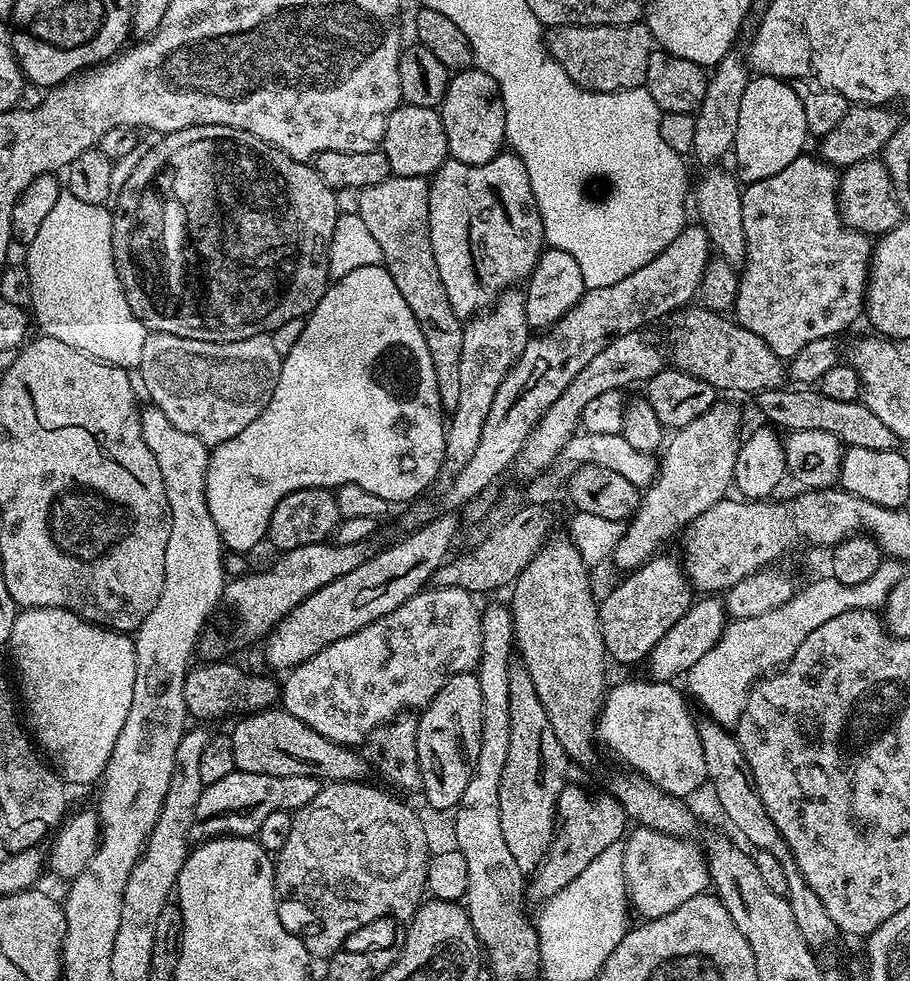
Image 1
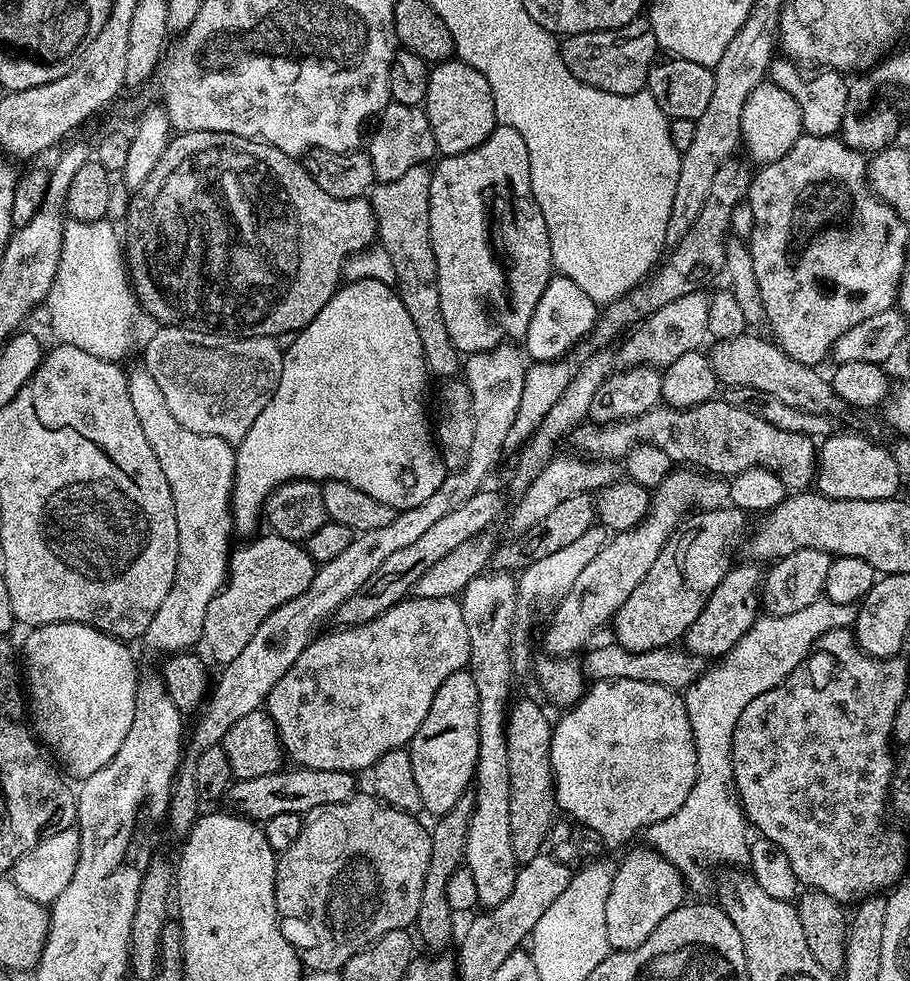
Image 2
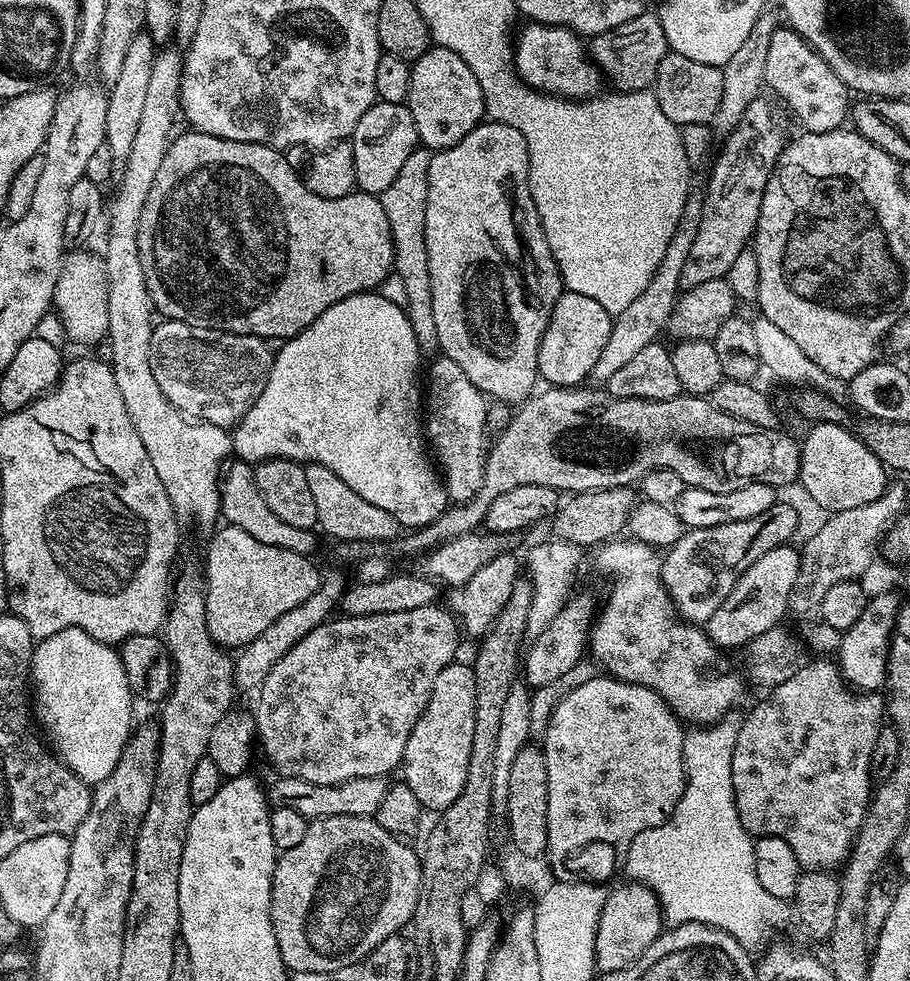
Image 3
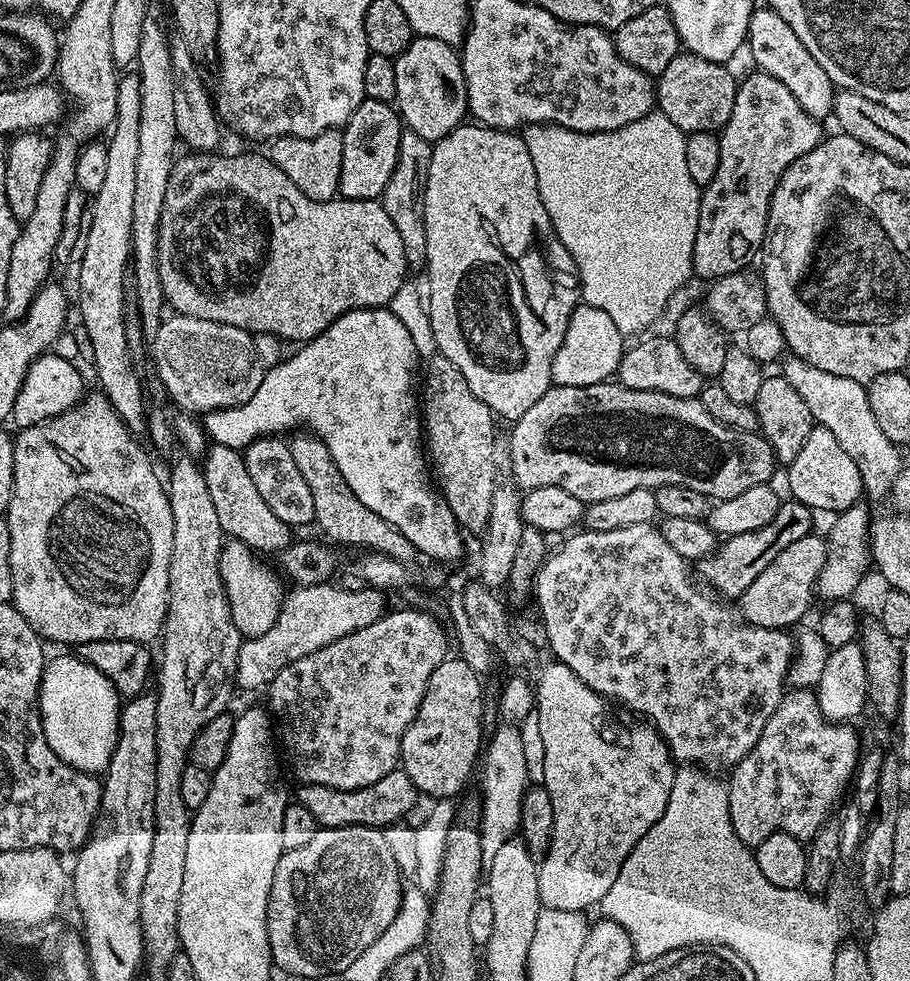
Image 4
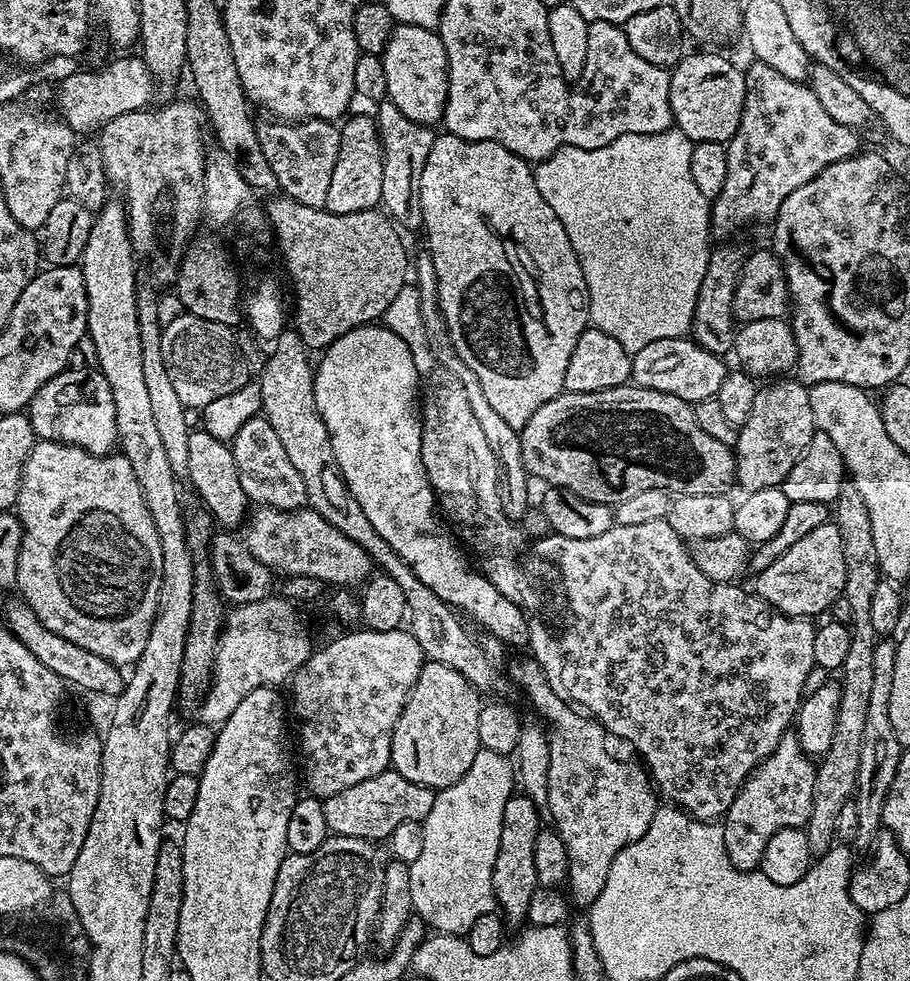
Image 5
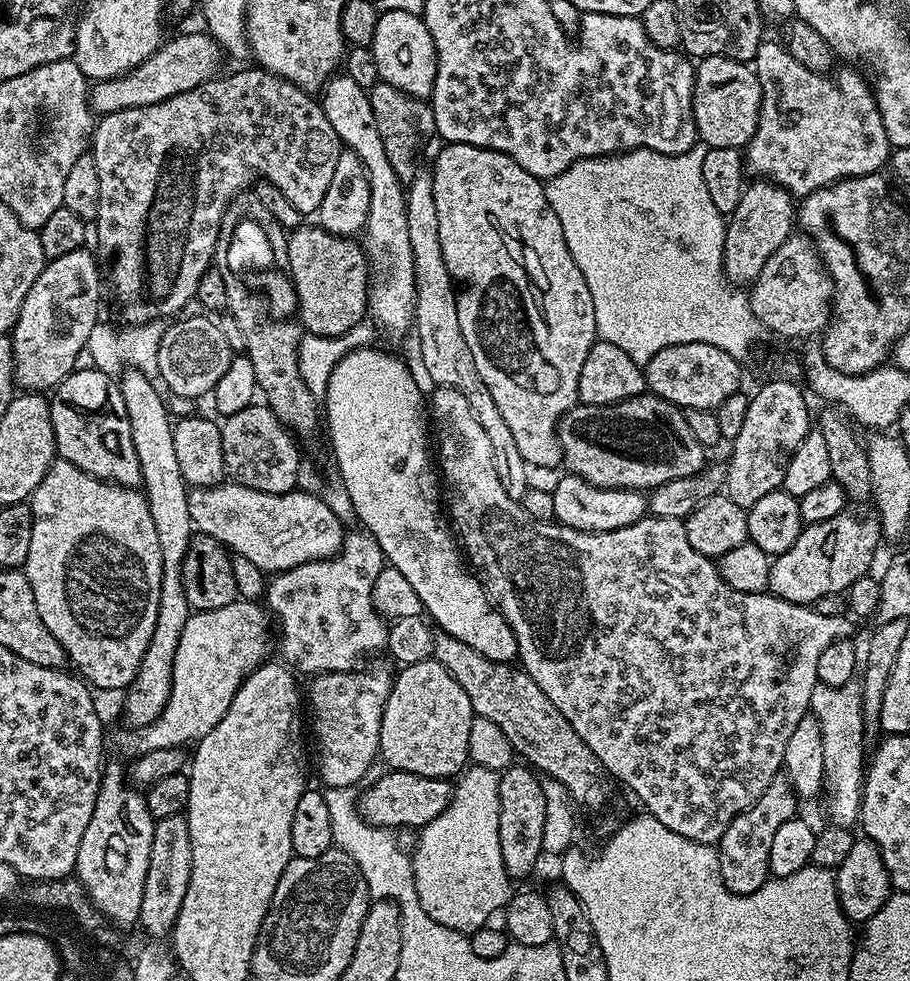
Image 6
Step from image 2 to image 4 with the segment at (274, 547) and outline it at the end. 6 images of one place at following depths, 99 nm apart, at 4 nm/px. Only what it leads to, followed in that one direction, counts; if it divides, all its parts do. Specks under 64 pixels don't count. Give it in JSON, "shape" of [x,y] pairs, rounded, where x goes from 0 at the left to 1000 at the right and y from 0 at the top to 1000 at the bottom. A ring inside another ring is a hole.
{"shape":[[[254,548],[247,551],[241,567],[241,584],[244,587],[245,599],[248,601],[251,617],[254,619],[254,630],[265,649],[269,651],[287,649],[301,638],[314,607],[309,586],[287,571],[289,570],[265,550]]]}

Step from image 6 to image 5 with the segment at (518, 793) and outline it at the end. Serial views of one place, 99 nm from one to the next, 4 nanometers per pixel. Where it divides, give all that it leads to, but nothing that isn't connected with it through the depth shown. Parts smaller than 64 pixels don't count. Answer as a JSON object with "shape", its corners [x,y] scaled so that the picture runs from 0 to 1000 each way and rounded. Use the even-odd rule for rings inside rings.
{"shape":[[[565,809],[556,818],[556,827],[552,830],[552,854],[547,858],[547,875],[543,875],[543,911],[548,929],[559,943],[575,943],[580,937],[582,915],[591,908],[589,884],[587,883],[587,854],[591,854],[596,837],[589,825],[590,817],[577,809]]]}

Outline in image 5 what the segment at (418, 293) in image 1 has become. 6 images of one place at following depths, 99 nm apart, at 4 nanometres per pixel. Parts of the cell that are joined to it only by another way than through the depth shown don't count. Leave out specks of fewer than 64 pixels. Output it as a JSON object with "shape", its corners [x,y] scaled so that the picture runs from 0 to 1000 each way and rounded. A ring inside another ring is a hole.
{"shape":[[[430,104],[419,105],[414,110],[418,111],[411,114],[411,121],[422,150],[418,208],[421,215],[441,233],[460,233],[466,226],[462,205],[464,173],[468,173],[468,161],[473,157],[473,149],[477,149],[480,136],[469,126],[460,126],[446,120],[446,116],[442,116],[442,112],[437,112],[437,108],[433,108]]]}

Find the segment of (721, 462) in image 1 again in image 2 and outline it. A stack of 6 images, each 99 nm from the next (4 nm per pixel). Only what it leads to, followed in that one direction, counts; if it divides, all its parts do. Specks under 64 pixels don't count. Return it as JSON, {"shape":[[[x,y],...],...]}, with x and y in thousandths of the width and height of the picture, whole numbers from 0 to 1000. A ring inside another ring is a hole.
{"shape":[[[747,475],[734,482],[734,485],[715,503],[716,515],[712,517],[712,527],[701,536],[687,542],[678,542],[667,555],[657,561],[657,566],[635,585],[631,597],[605,625],[607,634],[598,646],[598,656],[603,666],[612,671],[624,671],[658,642],[667,637],[673,629],[697,606],[697,597],[714,585],[719,569],[727,565],[727,557],[738,547],[757,524],[766,520],[795,518],[801,513],[799,488]]]}

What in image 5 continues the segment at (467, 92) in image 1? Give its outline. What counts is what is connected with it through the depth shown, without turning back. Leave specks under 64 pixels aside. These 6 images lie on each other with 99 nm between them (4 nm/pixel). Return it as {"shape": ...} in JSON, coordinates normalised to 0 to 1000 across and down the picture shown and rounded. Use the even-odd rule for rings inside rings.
{"shape":[[[435,24],[420,54],[424,71],[425,101],[446,120],[460,126],[479,128],[488,121],[490,100],[492,99],[492,64],[490,63],[490,47],[486,47],[482,32]]]}

